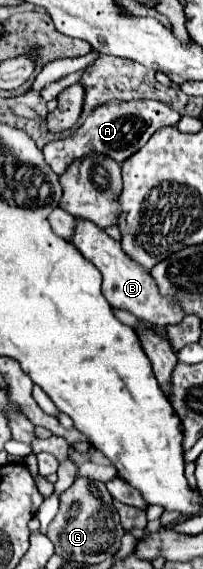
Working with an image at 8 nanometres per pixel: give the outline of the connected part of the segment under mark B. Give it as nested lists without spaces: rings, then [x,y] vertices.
[[[77,219],[77,227],[75,227],[75,235],[71,241],[87,261],[91,261],[103,275],[103,295],[105,299],[111,303],[111,307],[115,309],[123,309],[123,311],[131,311],[135,317],[153,323],[153,325],[177,325],[183,321],[185,313],[181,311],[181,307],[177,307],[177,303],[173,303],[173,299],[165,299],[159,291],[157,291],[157,283],[151,277],[149,271],[145,271],[145,267],[141,267],[137,261],[129,259],[123,253],[123,247],[119,241],[111,239],[103,229],[95,227],[93,223],[85,221],[85,219]]]

